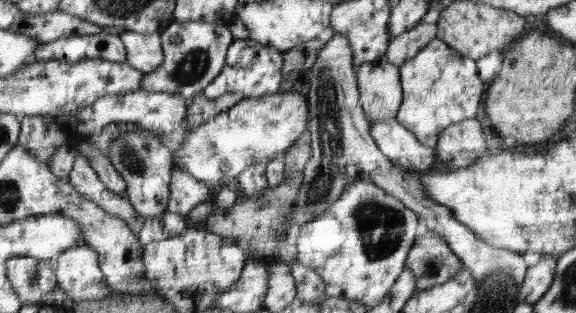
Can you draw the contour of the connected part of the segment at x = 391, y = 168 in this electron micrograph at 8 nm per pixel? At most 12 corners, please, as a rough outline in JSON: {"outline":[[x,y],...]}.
{"outline":[[349,38],[310,68],[311,155],[288,228],[365,178],[438,233],[475,280],[521,288],[524,255],[496,249],[426,196],[370,134]]}

